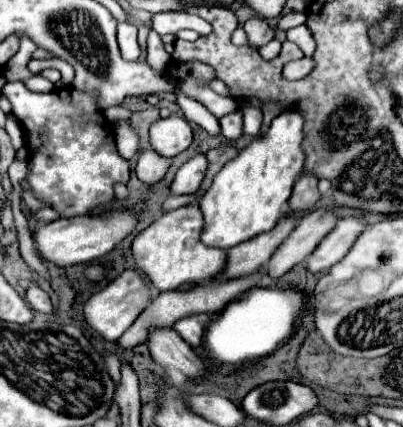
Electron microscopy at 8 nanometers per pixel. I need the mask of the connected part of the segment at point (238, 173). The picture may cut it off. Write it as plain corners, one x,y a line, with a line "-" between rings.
286,109
272,119
268,131
246,145
234,159
230,159
214,177
208,191
202,197
194,195
170,195
164,201
164,211
180,207
184,203
198,201
204,213
202,241
212,247
230,249
242,241
248,241
260,233
270,231
278,219
282,205
290,199
292,185
304,167
304,117
296,109

